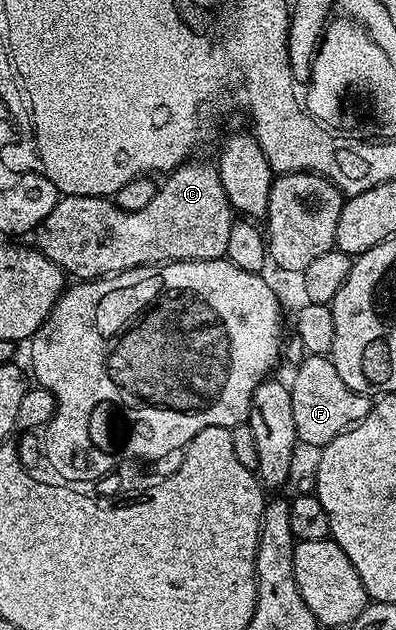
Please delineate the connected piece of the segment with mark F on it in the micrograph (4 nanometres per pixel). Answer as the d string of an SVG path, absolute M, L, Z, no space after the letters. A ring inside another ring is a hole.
M306 355L294 369L295 377L289 380L292 396L293 419L298 443L322 449L323 445L333 442L354 424L360 424L371 412L373 403L370 395L353 390L341 382L337 366L326 355Z

